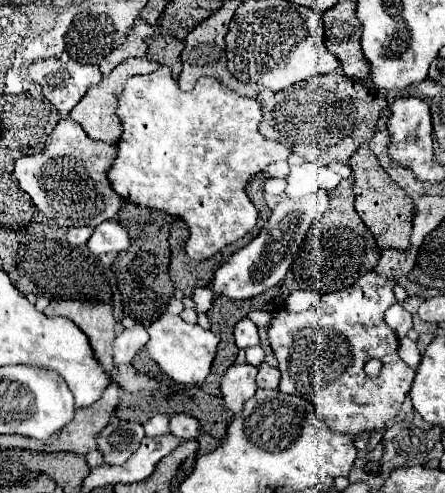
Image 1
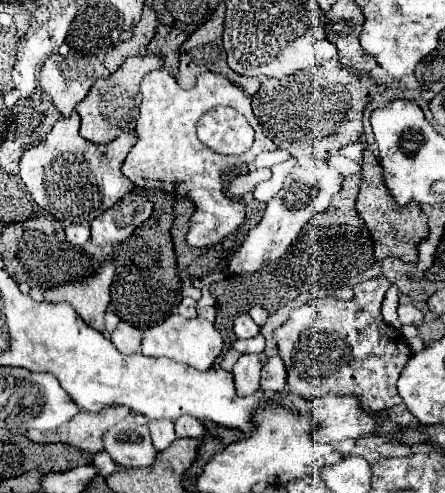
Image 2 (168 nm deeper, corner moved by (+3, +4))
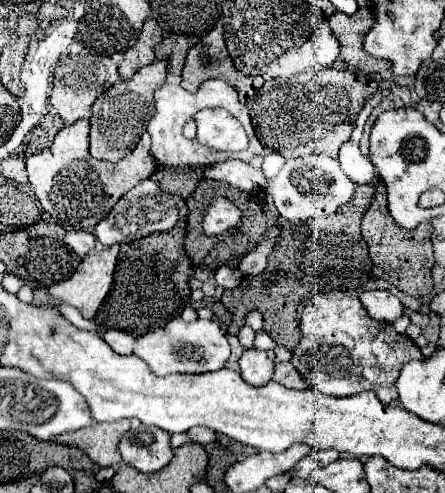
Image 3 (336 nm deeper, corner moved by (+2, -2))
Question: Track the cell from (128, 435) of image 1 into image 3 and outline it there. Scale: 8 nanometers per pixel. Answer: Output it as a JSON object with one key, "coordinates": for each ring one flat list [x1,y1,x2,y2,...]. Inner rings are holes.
{"coordinates":[[147,425,129,429,121,437,117,451,123,457,125,465,141,473,157,473,173,457,173,449,169,445,169,433]]}

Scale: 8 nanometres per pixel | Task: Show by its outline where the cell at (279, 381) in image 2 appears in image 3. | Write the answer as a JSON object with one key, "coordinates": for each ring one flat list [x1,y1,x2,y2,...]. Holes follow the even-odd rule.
{"coordinates":[[287,361,287,363,277,363,275,367,275,375,273,381,289,387,289,389,307,389,309,383,295,371,295,367]]}

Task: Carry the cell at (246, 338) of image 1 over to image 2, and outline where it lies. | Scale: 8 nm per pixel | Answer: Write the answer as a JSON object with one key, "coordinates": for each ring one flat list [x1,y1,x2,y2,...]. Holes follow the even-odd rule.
{"coordinates":[[242,313,242,315,236,317,236,321,234,321,234,333,236,333,236,337,250,339,250,337,256,337,258,331,260,331,260,327,252,321,252,317,248,313]]}

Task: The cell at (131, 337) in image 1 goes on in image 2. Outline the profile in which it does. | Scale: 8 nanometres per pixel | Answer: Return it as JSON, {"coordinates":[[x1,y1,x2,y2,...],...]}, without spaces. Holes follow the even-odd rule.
{"coordinates":[[120,321,118,327,112,331,110,339,112,339,112,343,116,345,116,349,118,349,120,353,130,355,130,353,134,353,134,351,136,351,136,353,140,351,142,333,140,333,140,329,136,329,134,325,128,325,128,323]]}

